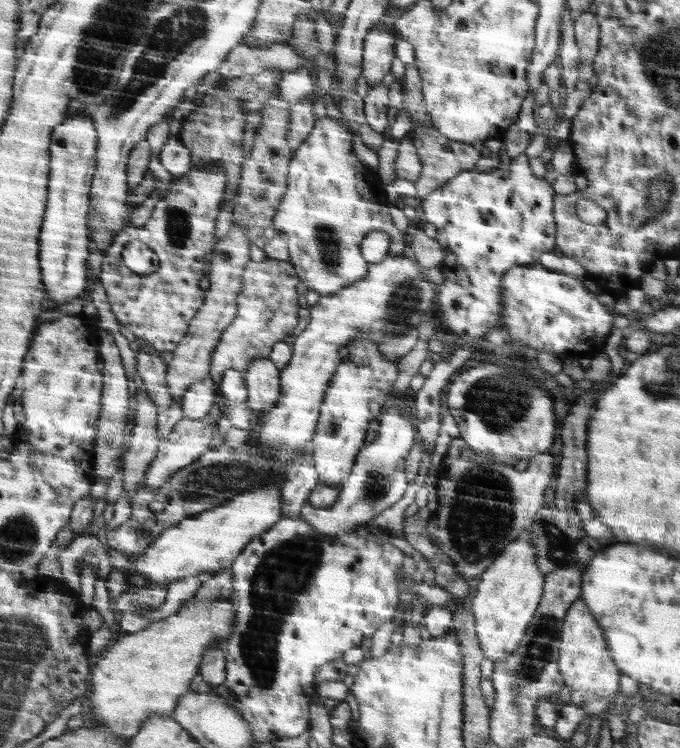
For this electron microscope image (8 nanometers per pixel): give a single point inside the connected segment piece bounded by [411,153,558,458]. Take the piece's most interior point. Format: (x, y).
(504, 218)

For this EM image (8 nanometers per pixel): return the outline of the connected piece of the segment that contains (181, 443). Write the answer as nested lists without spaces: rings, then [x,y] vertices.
[[[212,410],[206,416],[199,419],[189,419],[183,416],[182,420],[176,423],[171,434],[159,443],[156,458],[148,466],[144,479],[147,488],[158,490],[175,473],[179,473],[181,469],[192,465],[200,456],[204,455],[208,450],[212,450],[212,447],[222,441],[224,430],[215,418],[216,415],[214,415],[214,410]]]

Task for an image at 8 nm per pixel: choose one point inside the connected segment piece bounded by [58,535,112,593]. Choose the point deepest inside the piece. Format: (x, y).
(70, 557)

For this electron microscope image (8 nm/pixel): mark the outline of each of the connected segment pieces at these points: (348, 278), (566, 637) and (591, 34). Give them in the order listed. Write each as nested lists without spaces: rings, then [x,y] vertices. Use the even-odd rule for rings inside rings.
[[[328,116],[320,117],[314,123],[289,163],[287,192],[275,217],[274,228],[285,233],[289,261],[299,271],[300,280],[321,296],[334,294],[366,276],[368,263],[360,249],[368,232],[382,230],[390,235],[388,254],[402,254],[406,248],[400,230],[394,228],[390,220],[390,214],[382,212],[388,208],[389,201],[382,194],[384,190],[378,190],[378,180],[366,176],[366,166],[352,152],[349,127],[345,120]]]
[[[581,598],[571,604],[561,629],[557,663],[563,684],[572,690],[594,692],[598,696],[609,696],[613,700],[619,690],[622,671],[614,664],[600,625]]]
[[[589,10],[582,11],[579,18],[573,22],[575,40],[579,46],[580,65],[578,65],[579,77],[589,80],[594,75],[591,66],[599,49],[600,37],[599,20]]]

